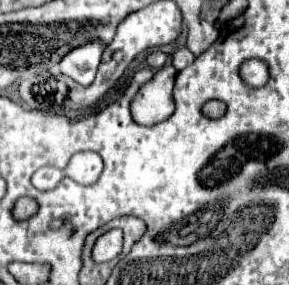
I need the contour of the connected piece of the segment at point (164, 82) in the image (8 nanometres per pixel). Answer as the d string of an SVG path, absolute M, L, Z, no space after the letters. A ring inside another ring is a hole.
M165 65L163 69L155 73L151 83L145 83L139 89L139 93L135 95L131 103L131 113L137 123L155 125L167 119L167 115L171 115L171 111L175 109L173 99L171 99L175 75L177 75L175 67Z

